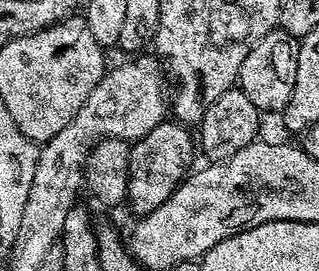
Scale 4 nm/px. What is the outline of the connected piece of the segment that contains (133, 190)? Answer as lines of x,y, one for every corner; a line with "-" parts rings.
175,121
159,123
146,137
131,144
130,165
128,166
127,206
132,206
133,216
143,217
154,213
176,192
176,188
188,178
193,170
192,158
198,155
198,147
187,126

